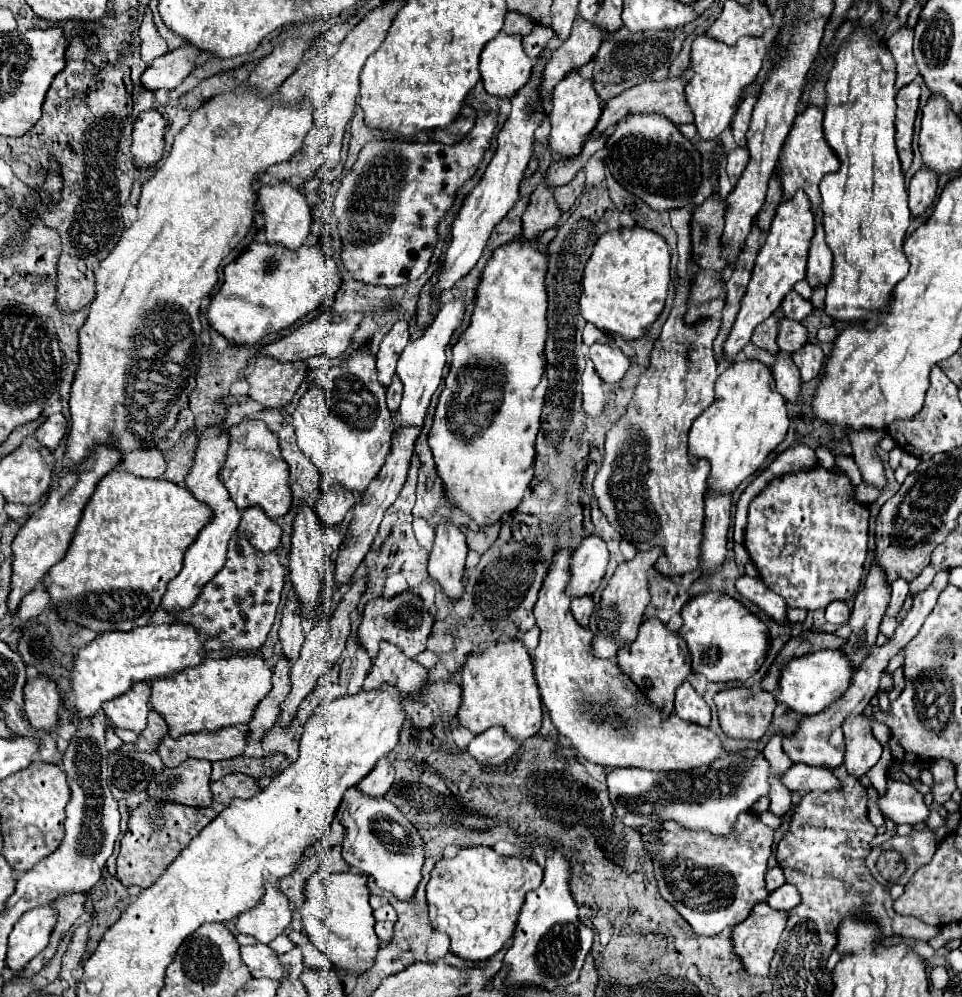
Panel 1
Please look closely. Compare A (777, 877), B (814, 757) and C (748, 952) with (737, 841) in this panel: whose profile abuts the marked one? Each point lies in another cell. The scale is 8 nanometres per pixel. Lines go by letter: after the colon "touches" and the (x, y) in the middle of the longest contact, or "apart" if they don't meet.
A: touches (765, 882)
B: apart
C: touches (749, 913)

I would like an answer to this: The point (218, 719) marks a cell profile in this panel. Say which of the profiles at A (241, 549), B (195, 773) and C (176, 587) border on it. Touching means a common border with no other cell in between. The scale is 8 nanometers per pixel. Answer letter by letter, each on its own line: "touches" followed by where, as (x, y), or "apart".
A: touches (245, 653)
B: apart
C: apart

